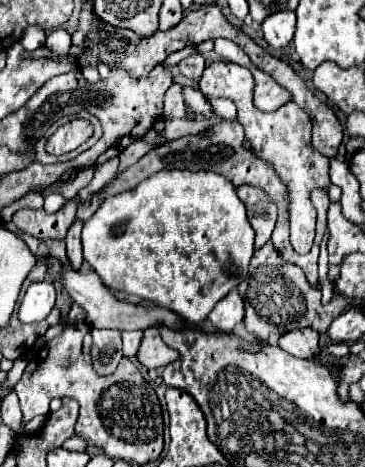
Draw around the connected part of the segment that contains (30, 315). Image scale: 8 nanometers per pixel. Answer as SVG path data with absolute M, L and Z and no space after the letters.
M49 280L43 282L31 282L23 302L19 306L17 318L21 324L31 324L31 322L39 322L43 318L47 318L47 312L51 312L51 308L55 306L55 288Z

